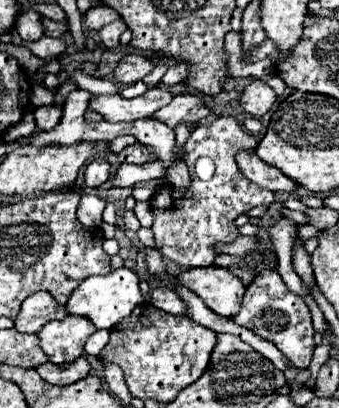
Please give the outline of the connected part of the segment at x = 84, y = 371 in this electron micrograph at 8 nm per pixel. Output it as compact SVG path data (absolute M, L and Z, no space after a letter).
M80 356L76 362L70 362L64 366L56 366L52 362L46 362L46 364L38 366L36 370L46 382L50 382L54 386L68 386L68 384L74 384L74 382L86 378L90 372L90 364L84 356Z

